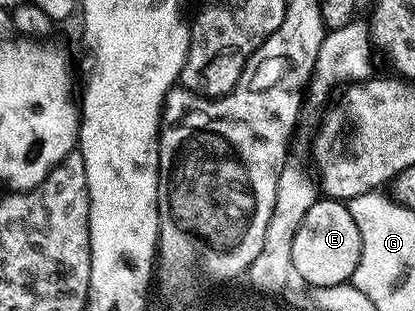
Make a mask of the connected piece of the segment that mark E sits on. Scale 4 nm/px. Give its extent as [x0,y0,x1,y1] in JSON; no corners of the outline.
[290,198,360,290]

